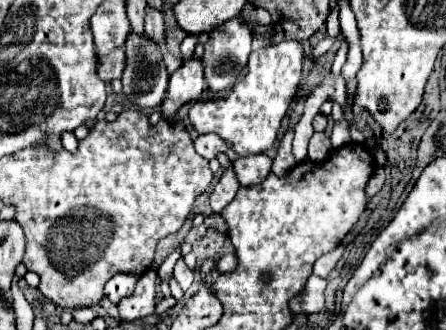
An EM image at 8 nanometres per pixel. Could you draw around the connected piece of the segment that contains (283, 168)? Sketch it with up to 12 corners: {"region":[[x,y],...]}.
{"region":[[292,130],[284,134],[272,172],[278,178],[298,164],[292,154]]}

